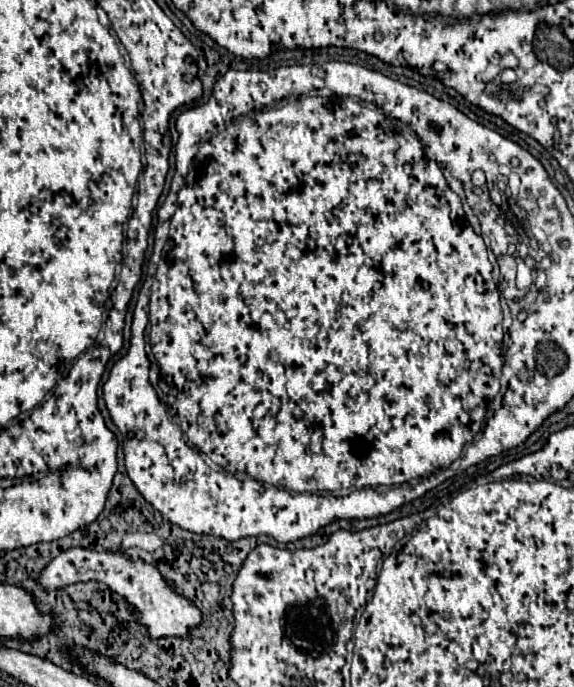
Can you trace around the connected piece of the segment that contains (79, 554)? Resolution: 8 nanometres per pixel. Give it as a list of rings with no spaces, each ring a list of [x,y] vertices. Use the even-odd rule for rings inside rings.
[[[72,548],[56,556],[40,574],[40,584],[44,590],[52,592],[56,588],[64,588],[74,582],[88,582],[98,580],[110,586],[112,592],[120,594],[132,612],[138,610],[138,624],[144,626],[152,640],[158,638],[178,638],[186,636],[190,628],[196,628],[202,622],[200,608],[188,600],[184,594],[176,592],[172,582],[168,582],[154,564],[144,560],[134,560],[126,552],[96,552],[88,548]],[[148,586],[152,586],[148,590]]]

